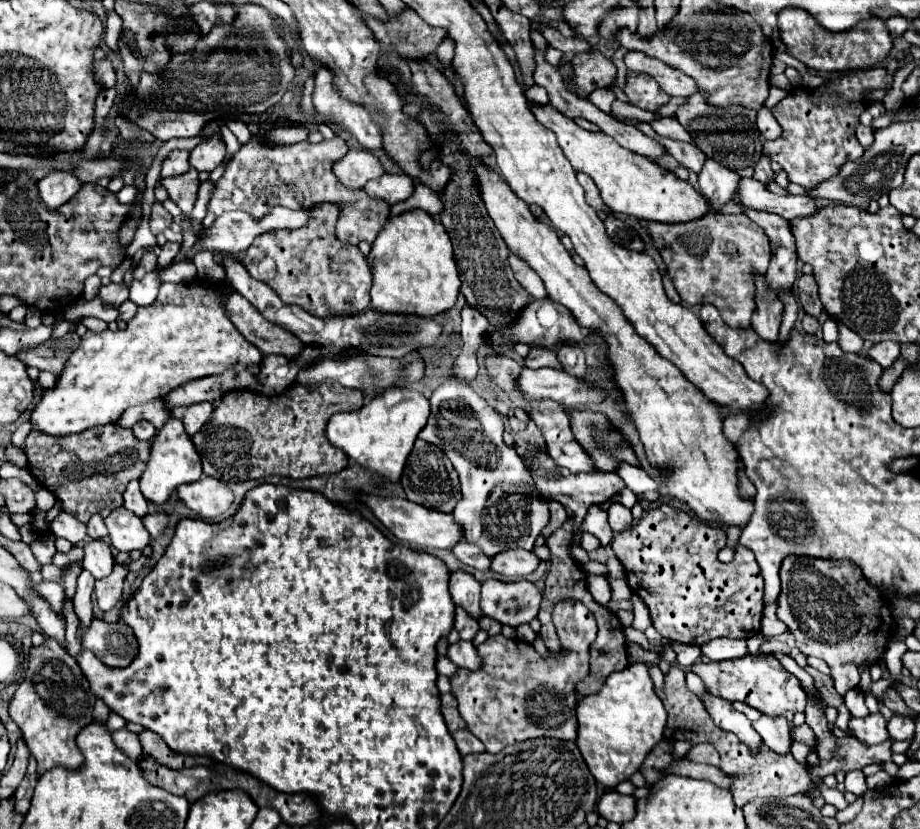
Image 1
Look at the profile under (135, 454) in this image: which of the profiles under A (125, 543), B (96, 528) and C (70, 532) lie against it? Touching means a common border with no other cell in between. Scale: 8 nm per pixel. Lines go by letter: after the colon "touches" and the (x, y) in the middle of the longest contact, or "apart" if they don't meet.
A: touches (113, 511)
B: touches (94, 514)
C: touches (75, 517)

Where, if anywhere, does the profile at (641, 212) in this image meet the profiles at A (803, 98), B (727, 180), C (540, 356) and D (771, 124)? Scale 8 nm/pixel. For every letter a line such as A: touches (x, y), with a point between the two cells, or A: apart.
A: apart
B: touches (705, 199)
C: apart
D: apart

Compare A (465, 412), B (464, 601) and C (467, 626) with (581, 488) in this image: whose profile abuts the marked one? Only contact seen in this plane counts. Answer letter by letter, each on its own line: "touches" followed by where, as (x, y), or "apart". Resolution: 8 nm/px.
A: touches (534, 483)
B: apart
C: apart

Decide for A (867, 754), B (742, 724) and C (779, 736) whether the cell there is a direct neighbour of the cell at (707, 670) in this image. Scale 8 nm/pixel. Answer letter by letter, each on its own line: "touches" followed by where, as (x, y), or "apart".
A: touches (806, 703)
B: touches (720, 697)
C: touches (775, 716)

